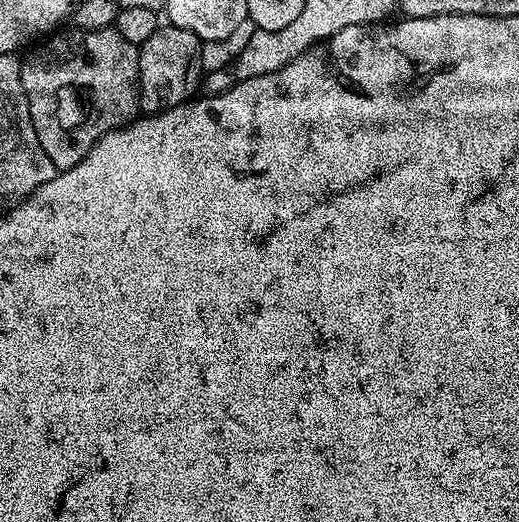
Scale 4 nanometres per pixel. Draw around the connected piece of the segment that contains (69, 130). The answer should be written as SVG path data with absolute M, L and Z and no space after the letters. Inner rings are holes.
M70 29L67 35L58 34L54 33L43 38L33 48L35 51L27 59L21 60L28 123L34 129L34 138L40 141L40 149L44 149L48 161L52 161L55 172L72 169L72 165L76 165L92 149L96 140L117 127L126 126L140 111L137 46L126 41L115 29L109 31Z

